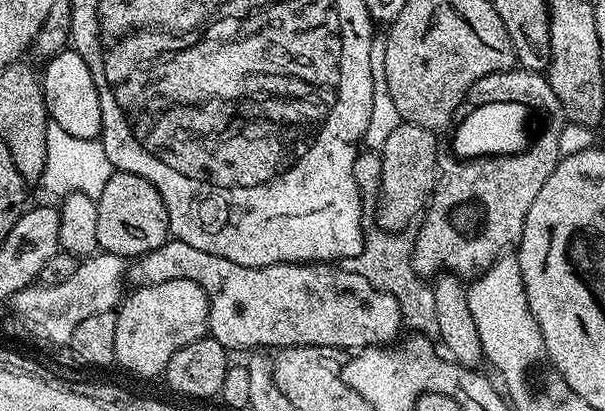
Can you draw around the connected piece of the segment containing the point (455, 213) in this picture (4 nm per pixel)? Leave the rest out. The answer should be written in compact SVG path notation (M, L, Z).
M512 68L496 74L485 76L482 85L500 86L503 89L501 98L505 101L528 101L527 94L535 94L535 102L543 106L547 102L547 127L539 134L539 139L532 141L526 149L518 154L505 154L499 157L468 158L466 160L443 152L437 163L438 174L435 179L435 191L431 194L430 203L418 223L419 234L414 235L414 246L410 267L426 280L446 272L457 274L463 280L471 280L483 274L497 259L504 257L507 250L518 243L521 232L525 228L525 216L529 216L529 207L537 200L537 192L545 185L545 180L553 176L553 168L557 168L560 160L559 145L561 132L565 125L563 109L557 100L557 92L549 84L546 73L537 70Z

